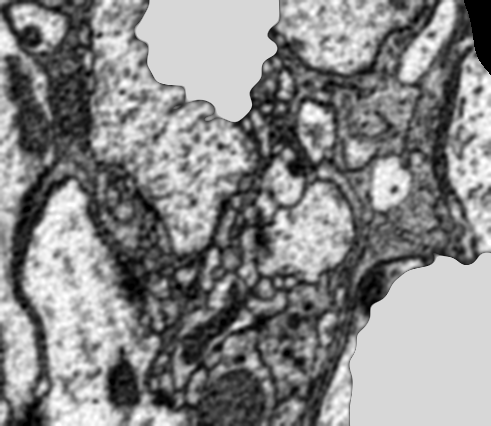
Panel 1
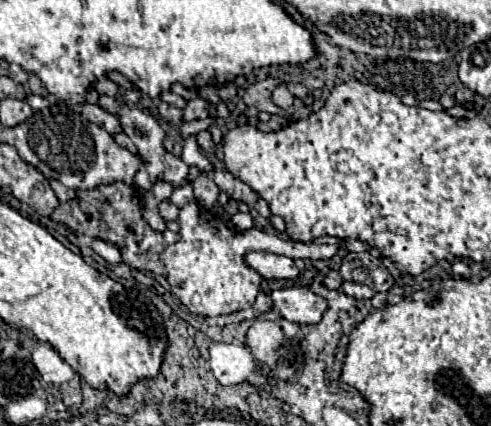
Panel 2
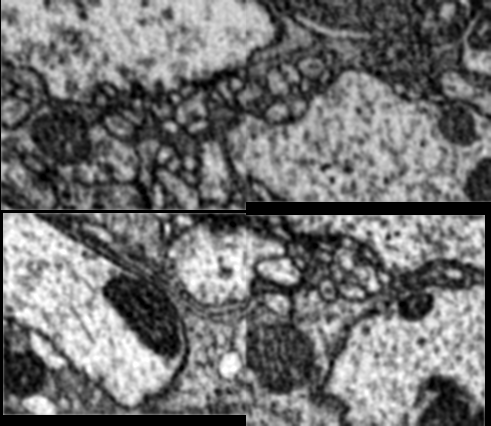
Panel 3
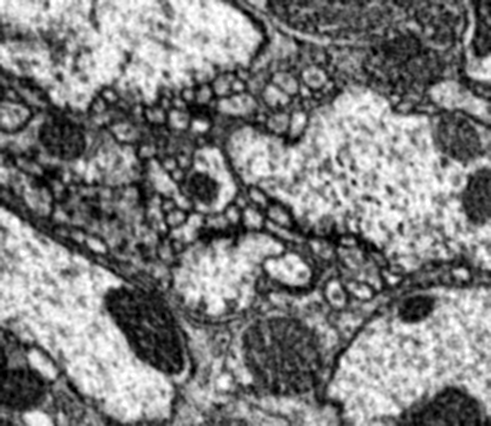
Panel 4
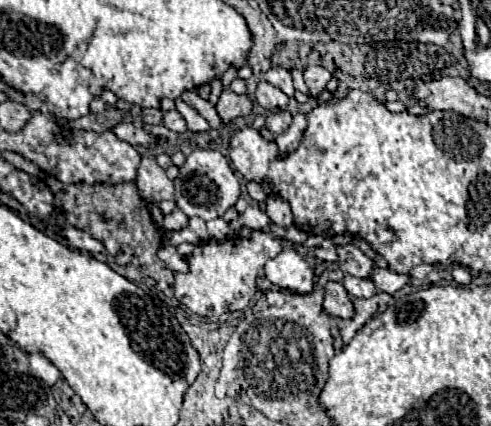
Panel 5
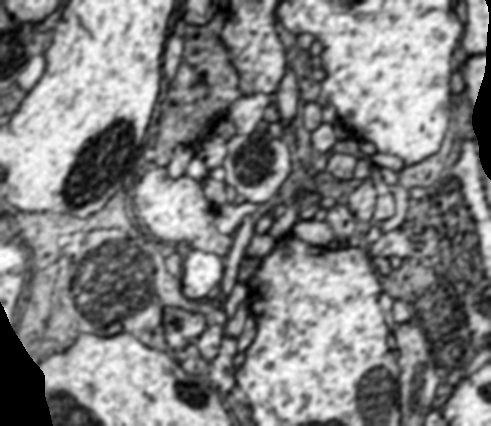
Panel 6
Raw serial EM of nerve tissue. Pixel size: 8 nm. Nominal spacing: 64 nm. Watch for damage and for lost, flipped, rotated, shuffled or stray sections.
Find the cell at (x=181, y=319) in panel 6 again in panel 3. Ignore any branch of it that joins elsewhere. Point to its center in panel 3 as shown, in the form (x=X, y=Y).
(x=327, y=288)

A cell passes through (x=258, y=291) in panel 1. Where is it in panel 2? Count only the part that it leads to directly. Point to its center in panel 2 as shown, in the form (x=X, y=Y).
(x=168, y=212)

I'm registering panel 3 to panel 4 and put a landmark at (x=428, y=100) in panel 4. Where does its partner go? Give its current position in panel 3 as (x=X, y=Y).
(x=428, y=89)

